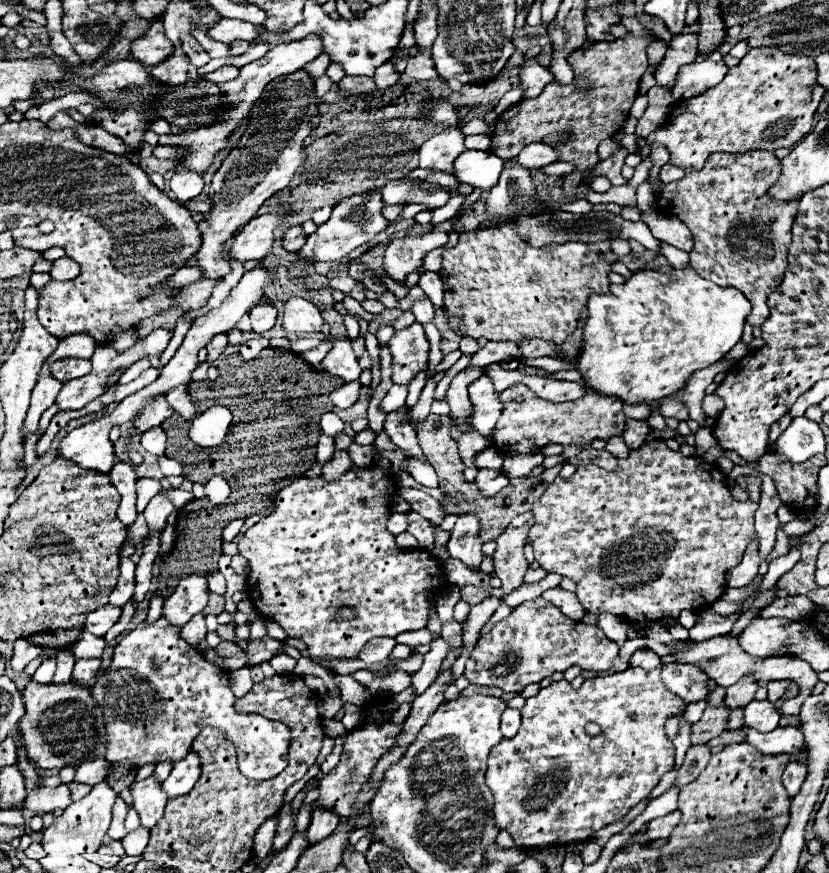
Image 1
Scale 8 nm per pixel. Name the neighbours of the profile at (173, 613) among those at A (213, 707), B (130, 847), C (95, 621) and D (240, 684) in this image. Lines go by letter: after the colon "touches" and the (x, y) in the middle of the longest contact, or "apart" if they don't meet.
A: touches (170, 622)
B: apart
C: apart
D: apart

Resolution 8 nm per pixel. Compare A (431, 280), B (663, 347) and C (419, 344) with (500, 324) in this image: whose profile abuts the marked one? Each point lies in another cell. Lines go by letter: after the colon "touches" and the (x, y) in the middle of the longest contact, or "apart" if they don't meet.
A: touches (444, 290)
B: touches (598, 294)
C: apart

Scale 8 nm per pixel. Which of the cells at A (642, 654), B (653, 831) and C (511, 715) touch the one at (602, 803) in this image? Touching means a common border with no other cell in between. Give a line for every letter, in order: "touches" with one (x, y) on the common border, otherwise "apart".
A: touches (644, 669)
B: apart
C: touches (518, 728)

